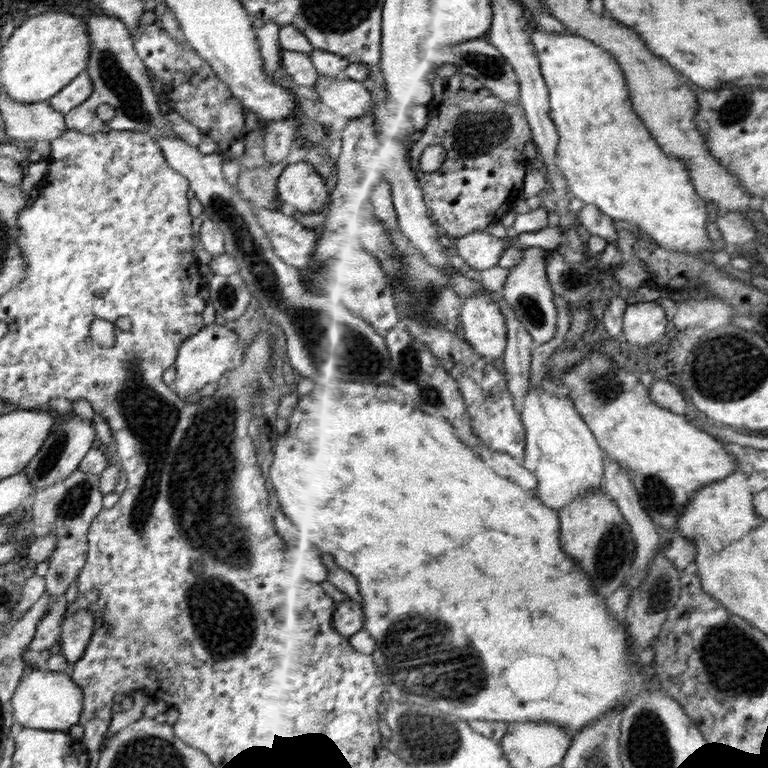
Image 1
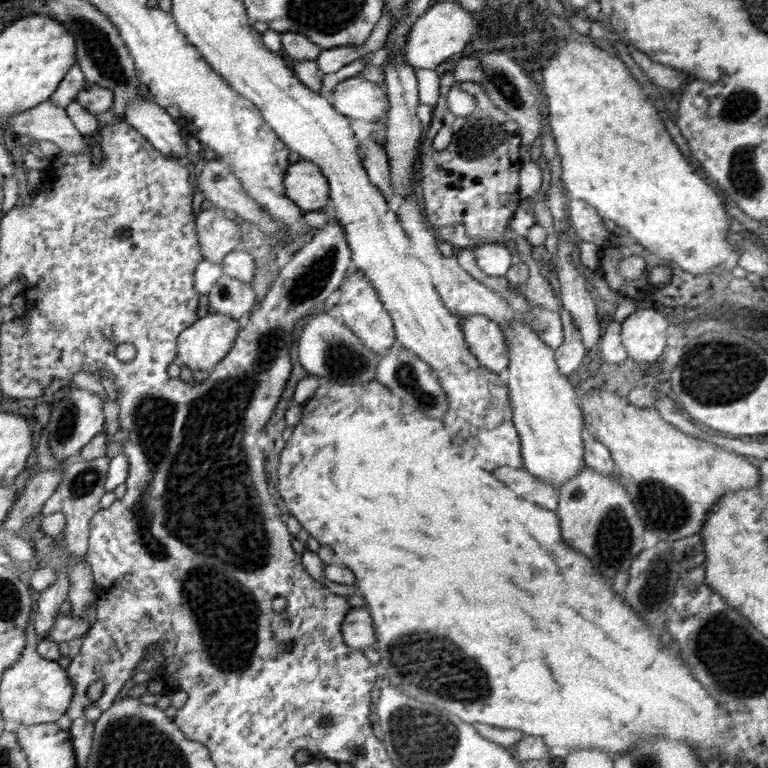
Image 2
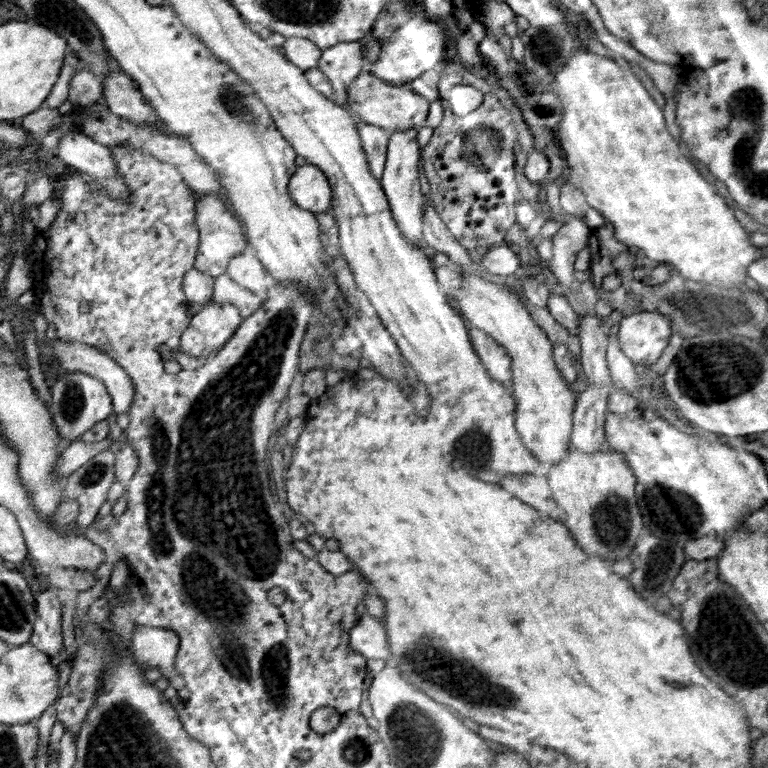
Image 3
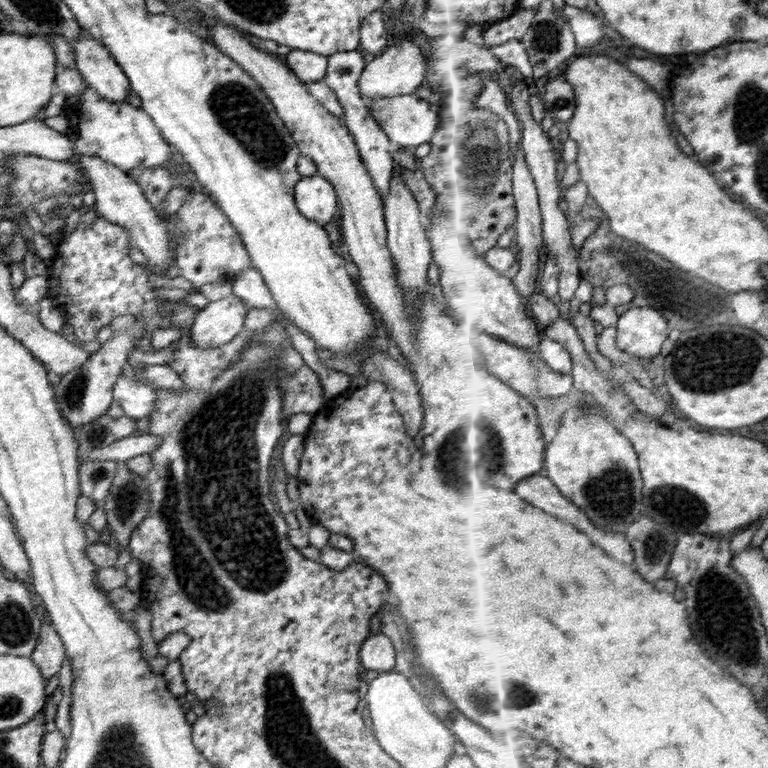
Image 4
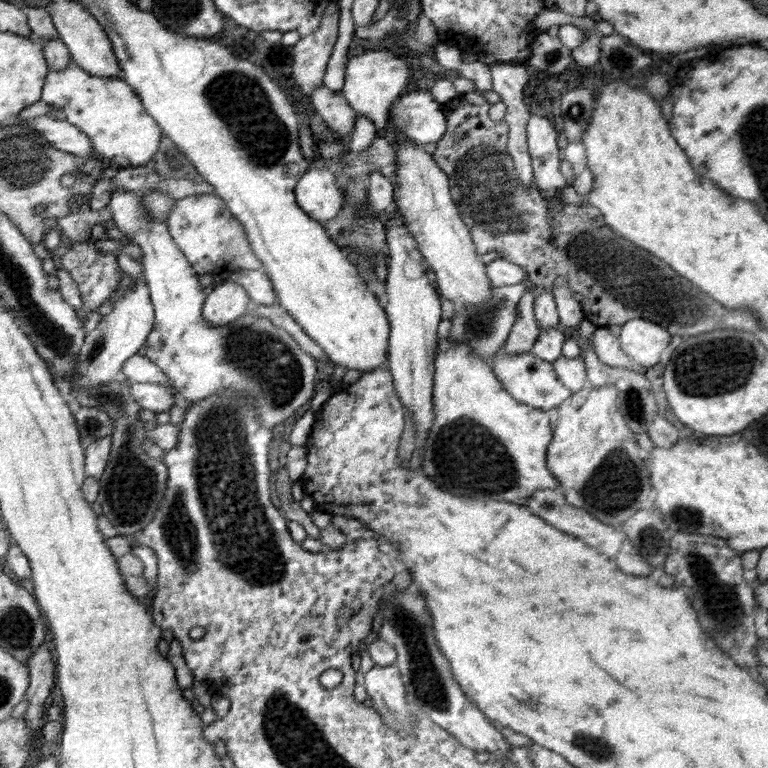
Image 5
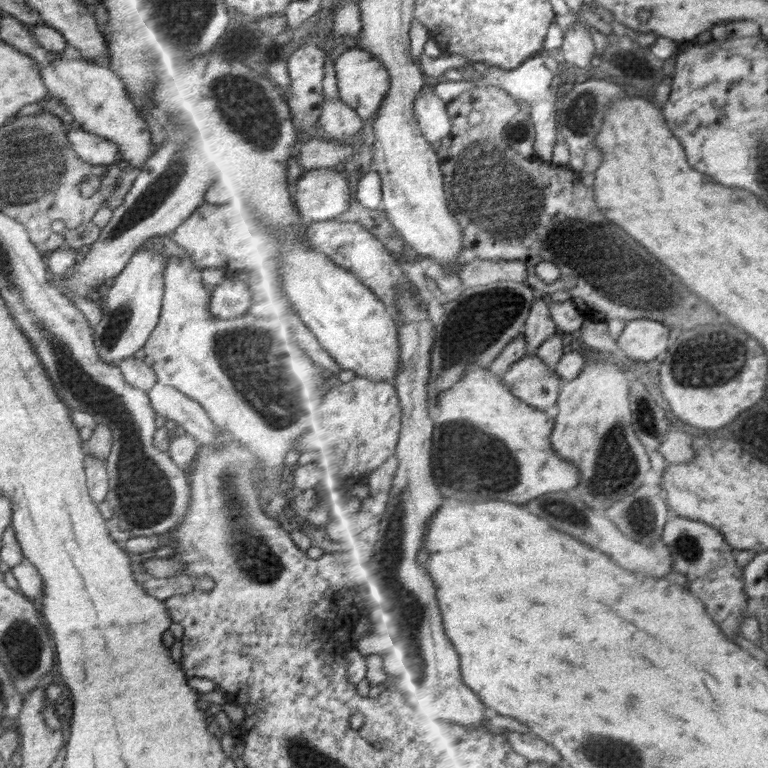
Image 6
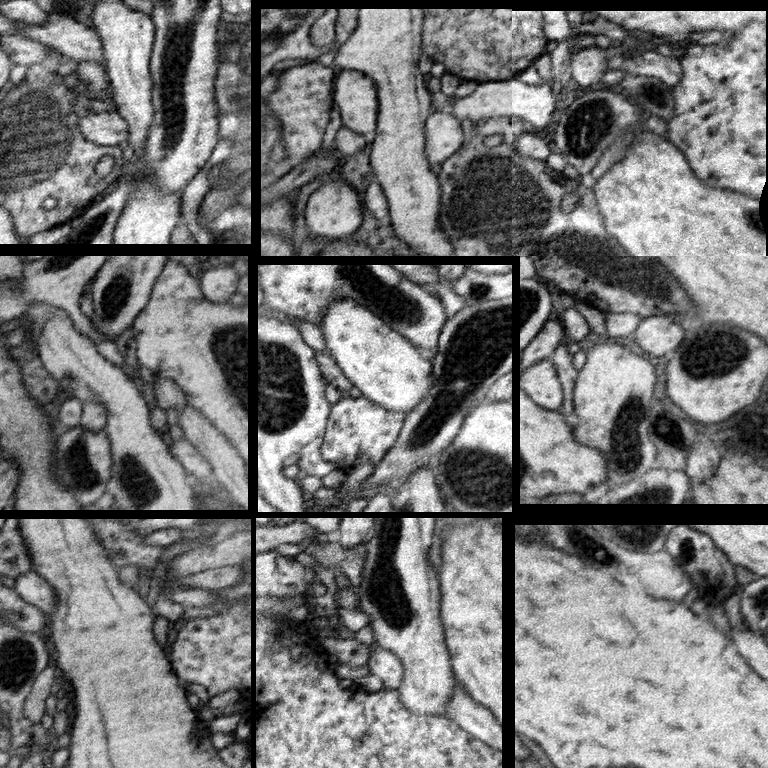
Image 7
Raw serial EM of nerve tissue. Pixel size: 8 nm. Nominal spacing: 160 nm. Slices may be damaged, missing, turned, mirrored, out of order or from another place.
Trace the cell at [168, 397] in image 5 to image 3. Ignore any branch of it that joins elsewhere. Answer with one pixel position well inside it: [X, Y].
[78, 358]

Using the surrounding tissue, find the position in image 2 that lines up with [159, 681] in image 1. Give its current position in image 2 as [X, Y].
[160, 677]

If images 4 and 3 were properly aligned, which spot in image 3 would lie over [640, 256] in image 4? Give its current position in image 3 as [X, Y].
[641, 263]

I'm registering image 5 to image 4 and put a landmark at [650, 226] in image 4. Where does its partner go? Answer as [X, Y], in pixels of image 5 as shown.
[651, 233]

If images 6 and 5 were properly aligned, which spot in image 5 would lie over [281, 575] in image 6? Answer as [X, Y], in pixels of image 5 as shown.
[279, 570]

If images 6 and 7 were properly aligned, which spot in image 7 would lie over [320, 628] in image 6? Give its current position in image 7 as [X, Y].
[307, 629]

